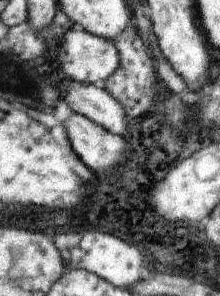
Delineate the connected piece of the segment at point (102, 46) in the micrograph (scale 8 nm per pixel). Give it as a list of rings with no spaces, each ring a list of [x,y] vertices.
[[[71,27],[61,38],[57,60],[63,74],[69,76],[75,84],[85,83],[103,89],[105,80],[119,68],[119,53],[113,40],[91,34],[80,27]]]

